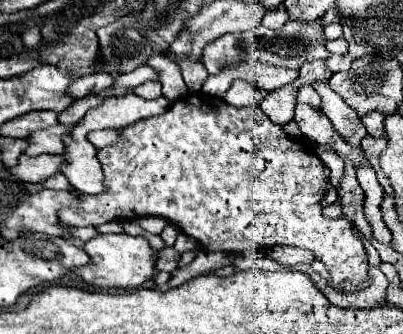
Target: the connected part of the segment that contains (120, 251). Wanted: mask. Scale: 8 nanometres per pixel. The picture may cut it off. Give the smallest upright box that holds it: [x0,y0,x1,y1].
[75,232,157,288]

